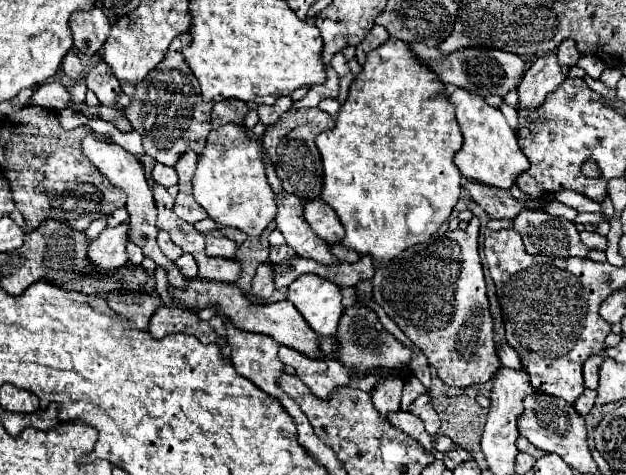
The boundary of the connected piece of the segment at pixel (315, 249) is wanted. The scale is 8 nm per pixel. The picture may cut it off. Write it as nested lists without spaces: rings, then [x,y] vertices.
[[[277,193],[277,207],[279,213],[275,217],[277,229],[285,235],[287,245],[291,245],[297,255],[301,257],[311,257],[319,263],[335,263],[335,257],[329,253],[325,241],[321,237],[317,237],[311,227],[307,225],[305,217],[303,217],[303,205],[301,199],[293,193]]]

